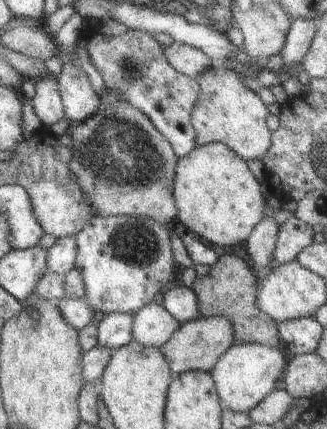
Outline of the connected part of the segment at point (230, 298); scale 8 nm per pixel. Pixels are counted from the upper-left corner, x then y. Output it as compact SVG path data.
M224 254L212 264L206 276L196 277L191 290L196 296L198 317L210 318L222 316L232 326L232 340L234 344L262 344L268 348L281 345L277 336L276 323L266 314L258 312L254 304L254 292L258 278L252 267L246 266L244 260L234 254Z

